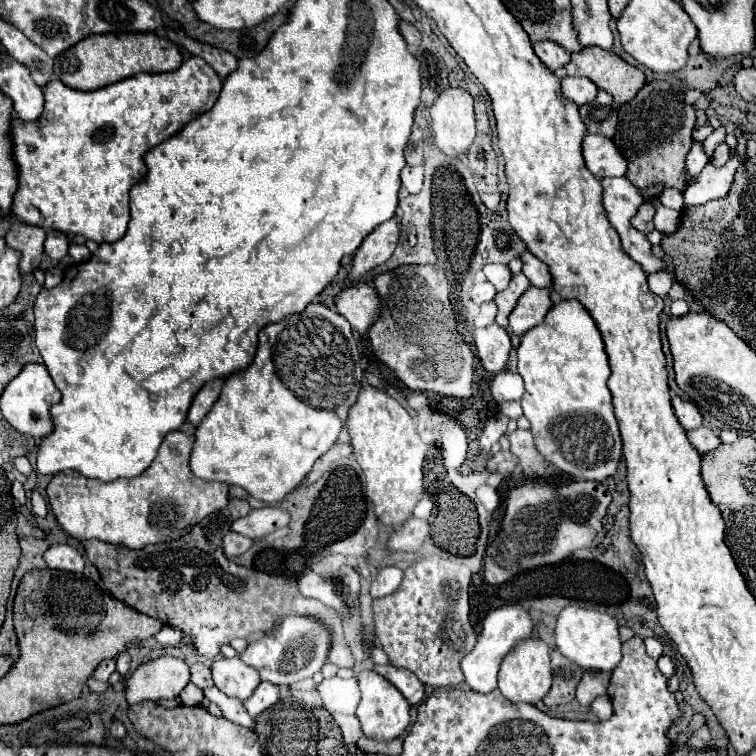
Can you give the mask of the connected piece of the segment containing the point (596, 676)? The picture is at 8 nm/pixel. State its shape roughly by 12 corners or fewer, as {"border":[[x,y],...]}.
{"border":[[584,672],[576,700],[588,706],[606,694],[610,672]]}

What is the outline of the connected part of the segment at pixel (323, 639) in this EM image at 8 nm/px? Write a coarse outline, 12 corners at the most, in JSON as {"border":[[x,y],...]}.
{"border":[[286,616],[240,654],[264,682],[292,686],[326,662],[330,634]]}

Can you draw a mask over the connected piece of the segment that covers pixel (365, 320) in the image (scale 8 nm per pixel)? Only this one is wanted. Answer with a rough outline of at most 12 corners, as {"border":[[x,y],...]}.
{"border":[[352,284],[336,310],[356,332],[378,322],[382,304],[374,286]]}

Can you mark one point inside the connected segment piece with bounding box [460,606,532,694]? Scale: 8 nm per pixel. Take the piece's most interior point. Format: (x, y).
(503, 627)

